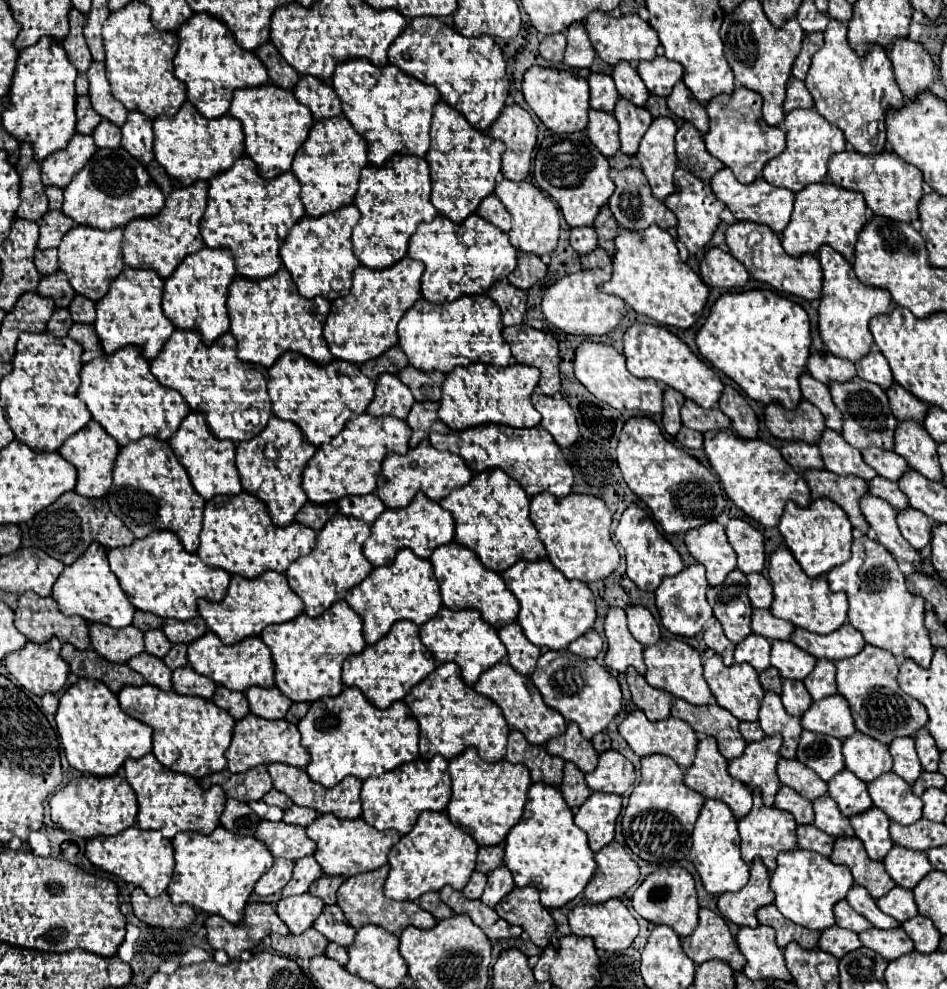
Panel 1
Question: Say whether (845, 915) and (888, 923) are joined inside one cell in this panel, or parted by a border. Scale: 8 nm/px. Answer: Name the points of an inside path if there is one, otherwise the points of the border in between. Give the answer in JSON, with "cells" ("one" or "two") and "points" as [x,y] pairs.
{"cells":"two","points":[[845,899],[854,908],[854,911],[857,911],[858,913],[860,913],[860,915],[866,917],[866,919],[873,926]]}

